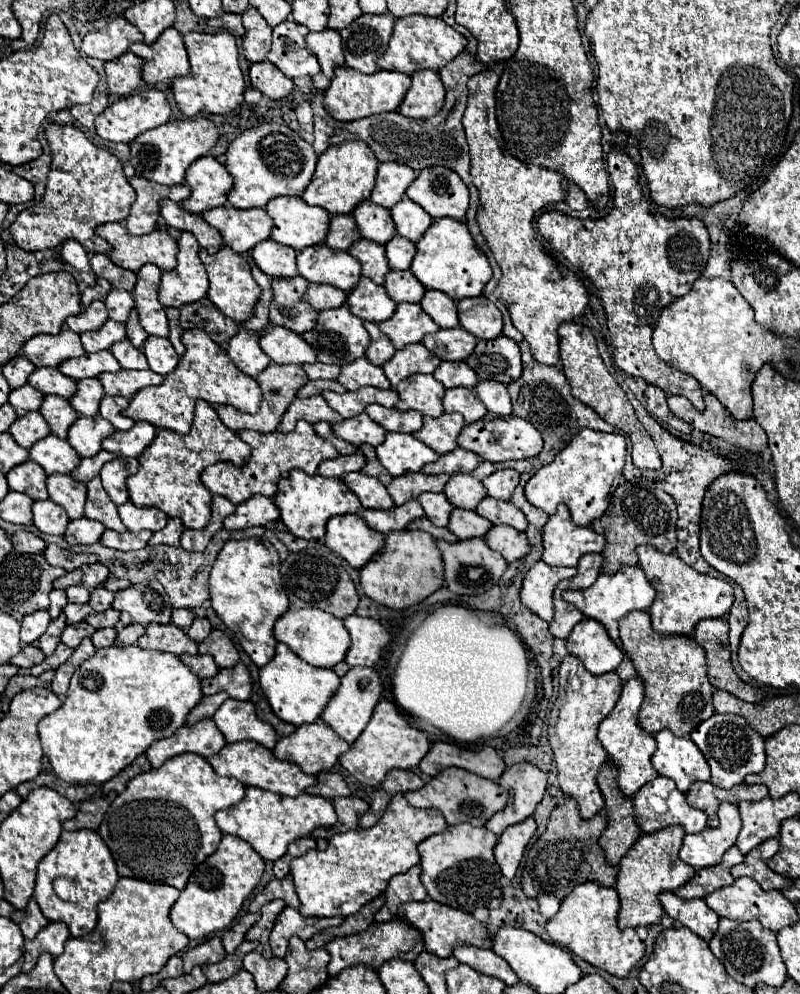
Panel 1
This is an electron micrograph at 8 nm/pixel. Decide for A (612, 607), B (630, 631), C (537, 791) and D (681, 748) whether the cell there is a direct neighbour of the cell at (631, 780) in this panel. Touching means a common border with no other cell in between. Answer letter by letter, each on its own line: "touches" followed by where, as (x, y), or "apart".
A: apart
B: touches (640, 706)
C: apart
D: touches (653, 754)

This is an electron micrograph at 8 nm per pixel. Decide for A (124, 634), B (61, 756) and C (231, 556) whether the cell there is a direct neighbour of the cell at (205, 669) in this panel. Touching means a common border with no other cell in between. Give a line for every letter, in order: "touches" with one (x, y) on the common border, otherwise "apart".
A: apart
B: touches (189, 669)
C: apart

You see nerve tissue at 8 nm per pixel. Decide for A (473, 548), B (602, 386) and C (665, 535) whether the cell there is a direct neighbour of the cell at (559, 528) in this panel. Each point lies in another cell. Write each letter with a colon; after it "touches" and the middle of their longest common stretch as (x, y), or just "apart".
A: apart
B: apart
C: touches (599, 534)

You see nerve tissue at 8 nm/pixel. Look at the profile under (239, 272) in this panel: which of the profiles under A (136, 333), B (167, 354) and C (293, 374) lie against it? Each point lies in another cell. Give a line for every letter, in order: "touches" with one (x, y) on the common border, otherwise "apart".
A: apart
B: apart
C: apart

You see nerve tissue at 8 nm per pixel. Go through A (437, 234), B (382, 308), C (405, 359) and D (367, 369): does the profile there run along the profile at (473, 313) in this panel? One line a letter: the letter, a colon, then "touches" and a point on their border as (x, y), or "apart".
A: touches (469, 296)
B: apart
C: apart
D: apart

